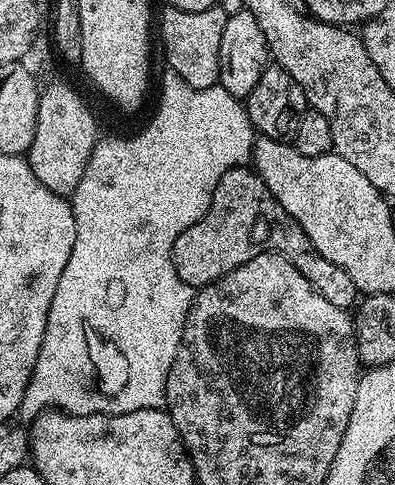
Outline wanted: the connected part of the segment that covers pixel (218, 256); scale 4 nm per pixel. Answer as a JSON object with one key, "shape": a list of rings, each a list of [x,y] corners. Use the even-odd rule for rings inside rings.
{"shape":[[[248,165],[222,173],[210,209],[174,241],[172,264],[186,285],[199,289],[238,269],[238,265],[246,265],[246,261],[258,257],[263,251],[285,255],[294,269],[298,269],[298,273],[302,273],[302,277],[306,277],[330,305],[345,309],[357,306],[358,292],[350,275],[312,247],[298,221],[282,209],[270,189],[266,189],[262,177]]]}

